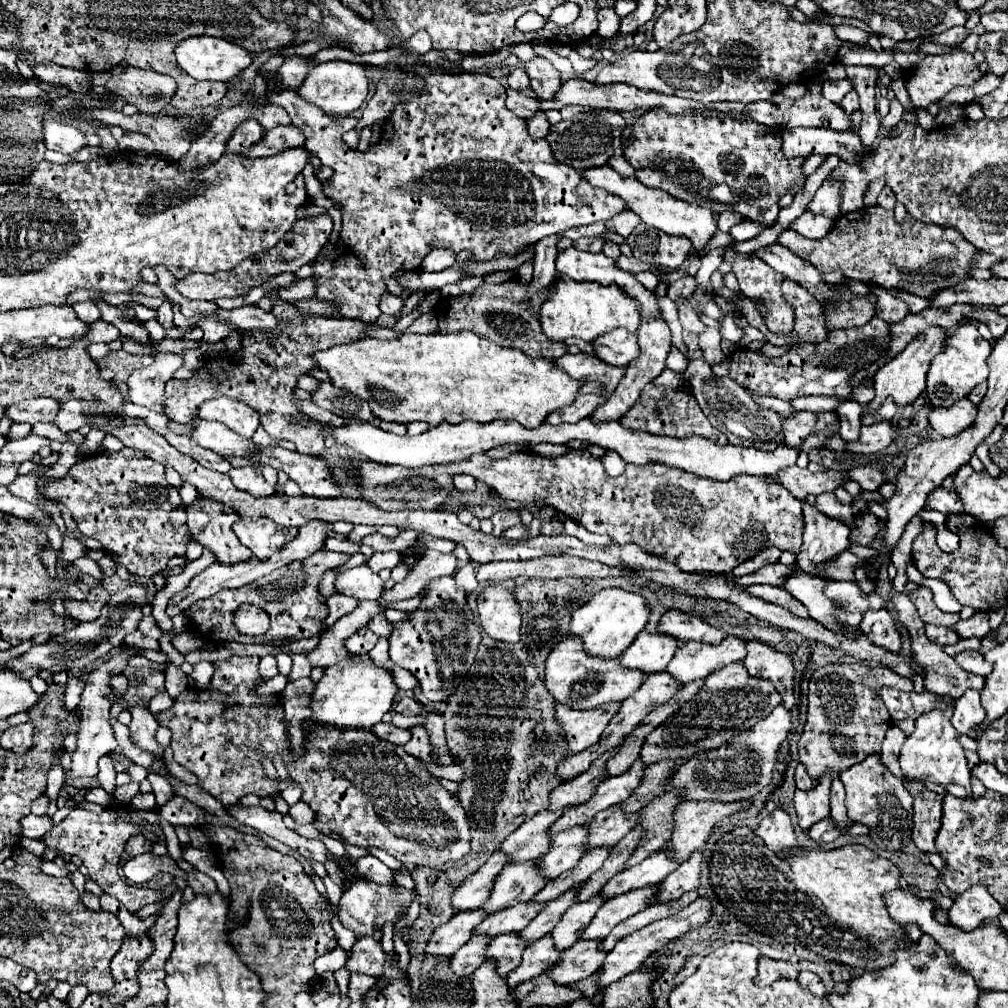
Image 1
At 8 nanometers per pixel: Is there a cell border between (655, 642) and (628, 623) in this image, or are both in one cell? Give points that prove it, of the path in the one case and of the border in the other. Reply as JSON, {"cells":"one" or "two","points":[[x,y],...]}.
{"cells":"two","points":[[620,657],[631,646],[631,643],[635,641],[637,635],[640,634],[641,631],[645,630]]}

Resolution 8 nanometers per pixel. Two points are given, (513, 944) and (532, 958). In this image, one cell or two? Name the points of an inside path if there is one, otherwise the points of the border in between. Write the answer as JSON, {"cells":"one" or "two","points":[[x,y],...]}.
{"cells":"two","points":[[507,976],[511,971],[513,971],[513,969],[516,969],[521,964],[524,950],[530,944]]}

